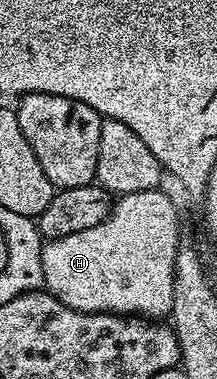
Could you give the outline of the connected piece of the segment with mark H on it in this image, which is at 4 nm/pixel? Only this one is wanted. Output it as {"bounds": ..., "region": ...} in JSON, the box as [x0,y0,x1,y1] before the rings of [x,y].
{"bounds":[42,189,178,321],"region":[[[162,189],[128,193],[121,196],[110,216],[100,225],[71,236],[60,236],[42,244],[45,290],[58,298],[68,309],[84,313],[108,313],[162,321],[174,305],[174,270],[178,240],[178,207]]]}

